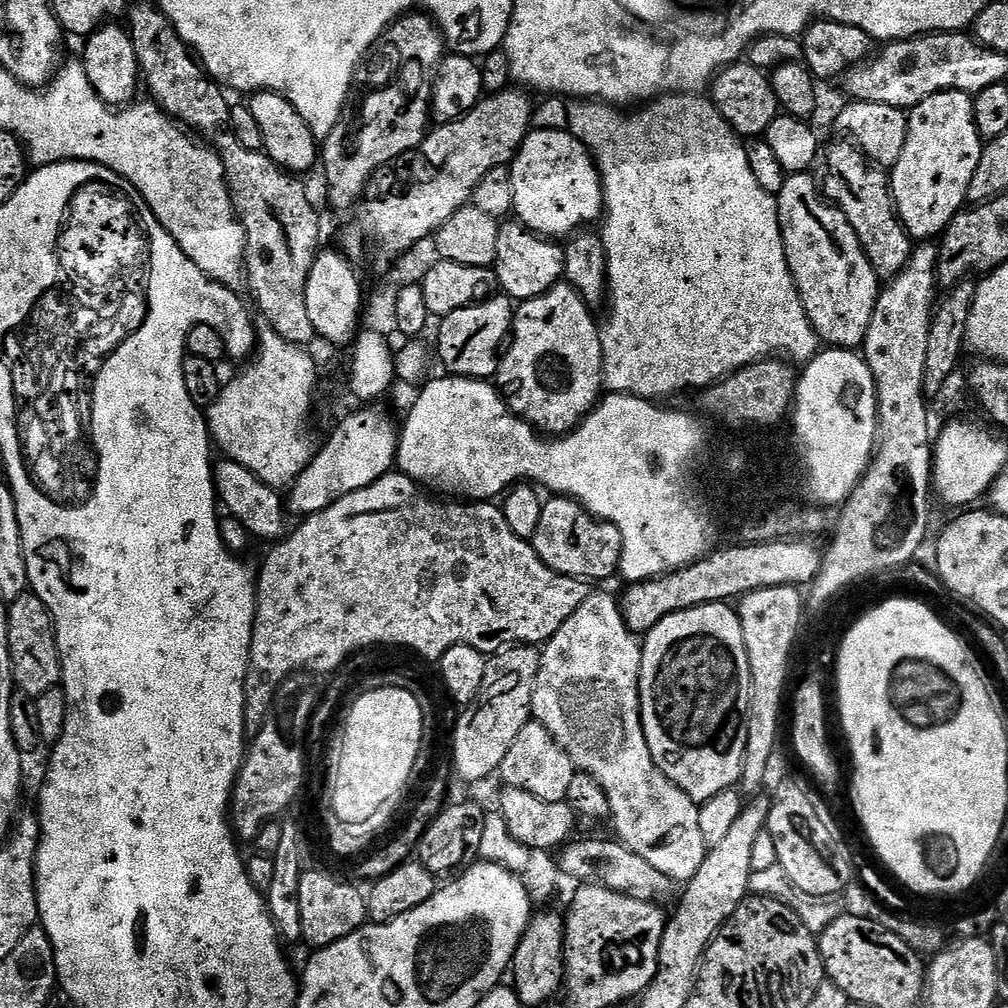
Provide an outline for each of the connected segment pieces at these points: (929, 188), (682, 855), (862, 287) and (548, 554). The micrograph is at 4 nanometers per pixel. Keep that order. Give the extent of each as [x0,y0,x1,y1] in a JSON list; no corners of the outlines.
[[890,92,985,242],[532,592,710,884],[778,174,881,350],[530,495,626,582]]

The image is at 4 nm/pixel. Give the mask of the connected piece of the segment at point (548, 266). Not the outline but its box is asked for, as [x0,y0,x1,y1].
[494,222,566,302]

